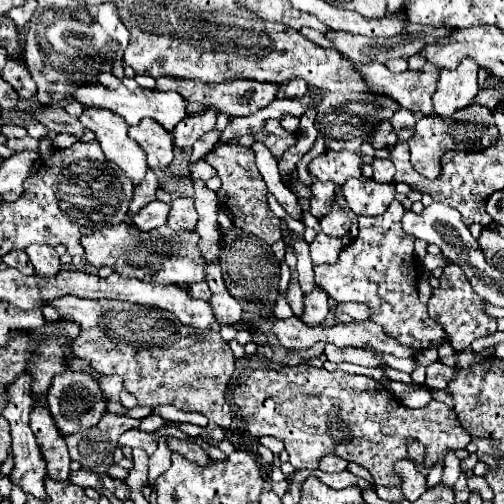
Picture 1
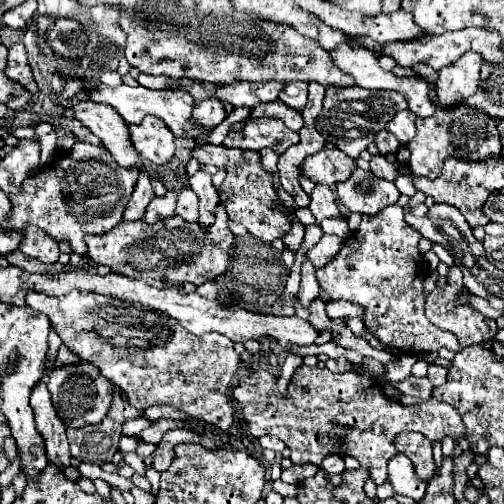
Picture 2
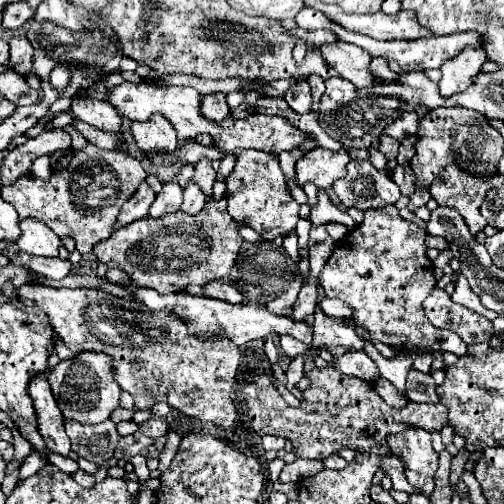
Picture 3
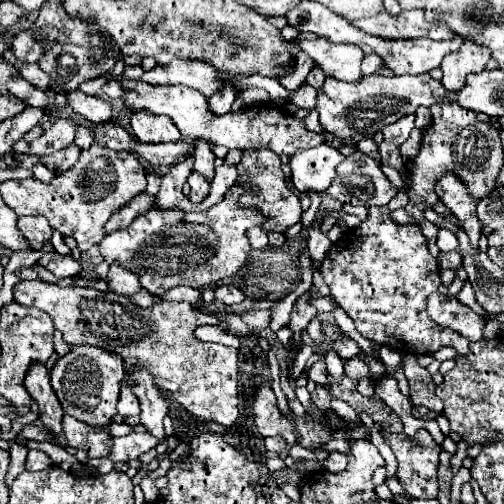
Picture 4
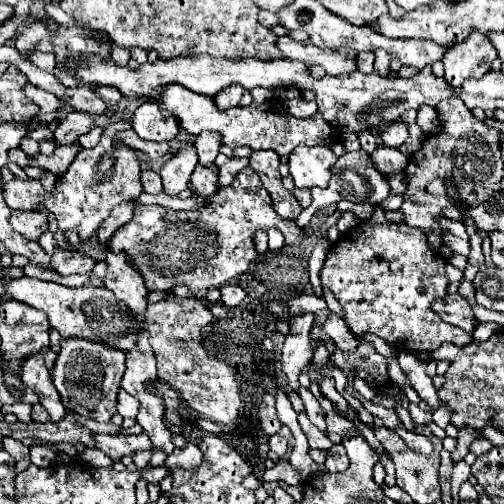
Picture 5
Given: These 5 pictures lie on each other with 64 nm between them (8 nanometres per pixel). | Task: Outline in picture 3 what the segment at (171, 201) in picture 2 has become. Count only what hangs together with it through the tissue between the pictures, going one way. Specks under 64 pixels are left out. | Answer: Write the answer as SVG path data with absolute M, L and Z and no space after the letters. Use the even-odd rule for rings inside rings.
M180 174L172 182L164 182L162 184L162 192L156 194L156 200L154 200L152 208L150 208L150 216L158 218L162 214L180 210L180 204L182 204L182 188L178 184L178 178L180 178Z

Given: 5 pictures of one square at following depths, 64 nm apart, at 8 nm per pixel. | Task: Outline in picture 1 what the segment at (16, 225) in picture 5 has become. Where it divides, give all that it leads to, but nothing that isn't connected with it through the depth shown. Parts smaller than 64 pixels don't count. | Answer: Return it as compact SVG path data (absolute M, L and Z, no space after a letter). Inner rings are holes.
M32 244L26 248L26 254L30 256L30 260L40 276L54 276L56 272L62 270L58 252L50 244Z

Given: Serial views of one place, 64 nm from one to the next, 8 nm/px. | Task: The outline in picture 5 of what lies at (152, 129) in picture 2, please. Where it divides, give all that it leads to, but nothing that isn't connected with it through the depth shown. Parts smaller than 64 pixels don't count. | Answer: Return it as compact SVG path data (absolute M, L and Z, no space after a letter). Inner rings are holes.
M146 102L134 112L134 132L142 140L172 140L178 134L178 120L170 112L164 112L156 102Z

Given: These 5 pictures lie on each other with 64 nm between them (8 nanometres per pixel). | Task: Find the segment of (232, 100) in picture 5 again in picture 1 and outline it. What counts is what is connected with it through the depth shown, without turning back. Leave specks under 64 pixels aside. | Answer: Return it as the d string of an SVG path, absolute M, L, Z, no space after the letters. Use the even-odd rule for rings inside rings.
M204 108L202 112L196 112L194 116L186 116L184 120L180 120L176 130L172 132L174 144L178 148L190 148L200 136L204 136L216 126L216 120L218 120L216 108Z

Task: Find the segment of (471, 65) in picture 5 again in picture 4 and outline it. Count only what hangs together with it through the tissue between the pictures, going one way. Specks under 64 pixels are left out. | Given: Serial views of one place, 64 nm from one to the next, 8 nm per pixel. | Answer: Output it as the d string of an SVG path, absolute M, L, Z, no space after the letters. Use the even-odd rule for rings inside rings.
M466 38L456 52L450 52L442 60L442 64L440 64L440 68L444 72L442 84L448 90L460 90L464 86L466 76L482 72L490 58L492 58L490 48Z

